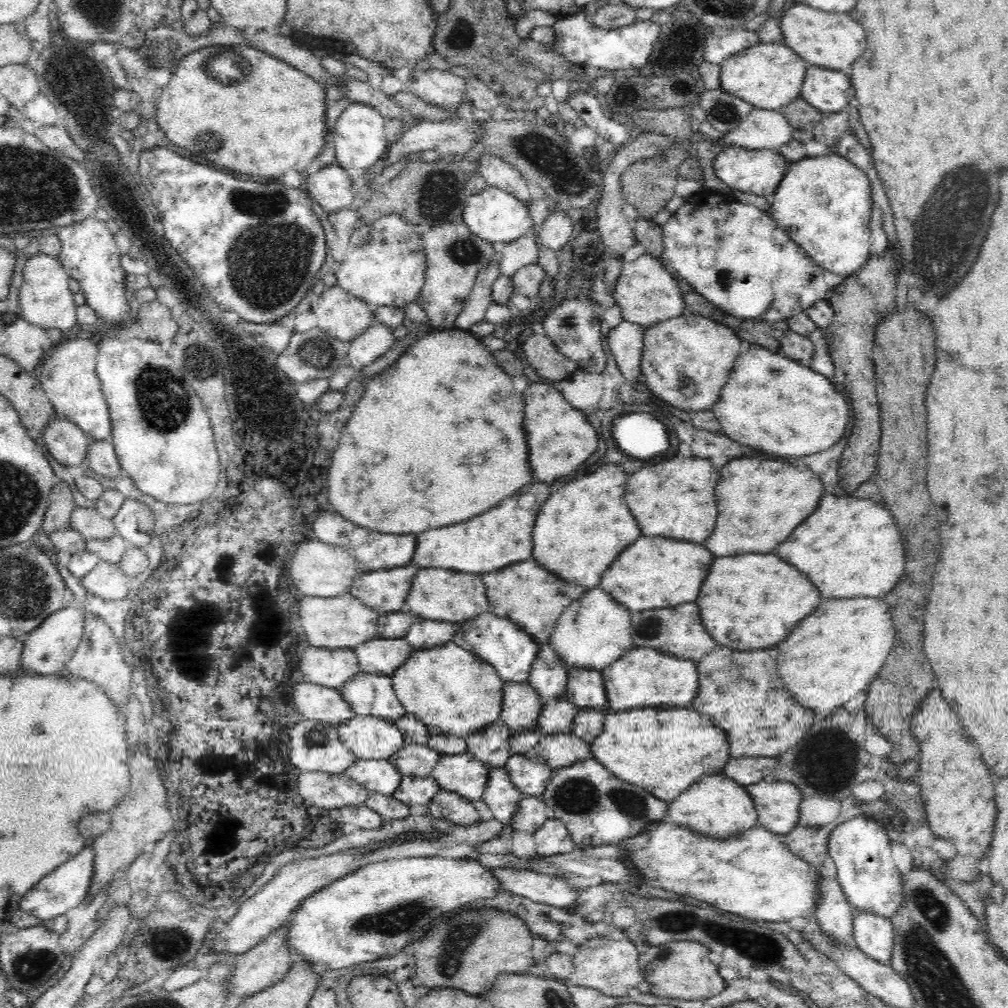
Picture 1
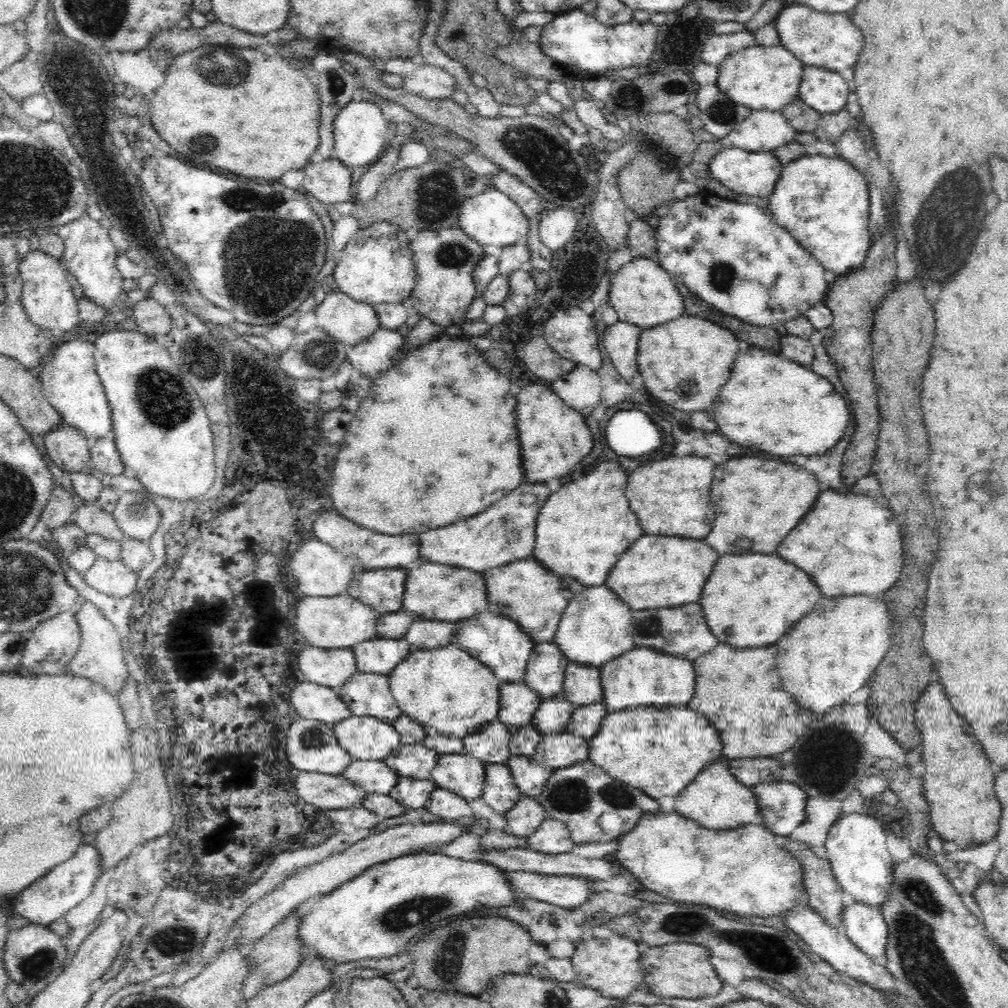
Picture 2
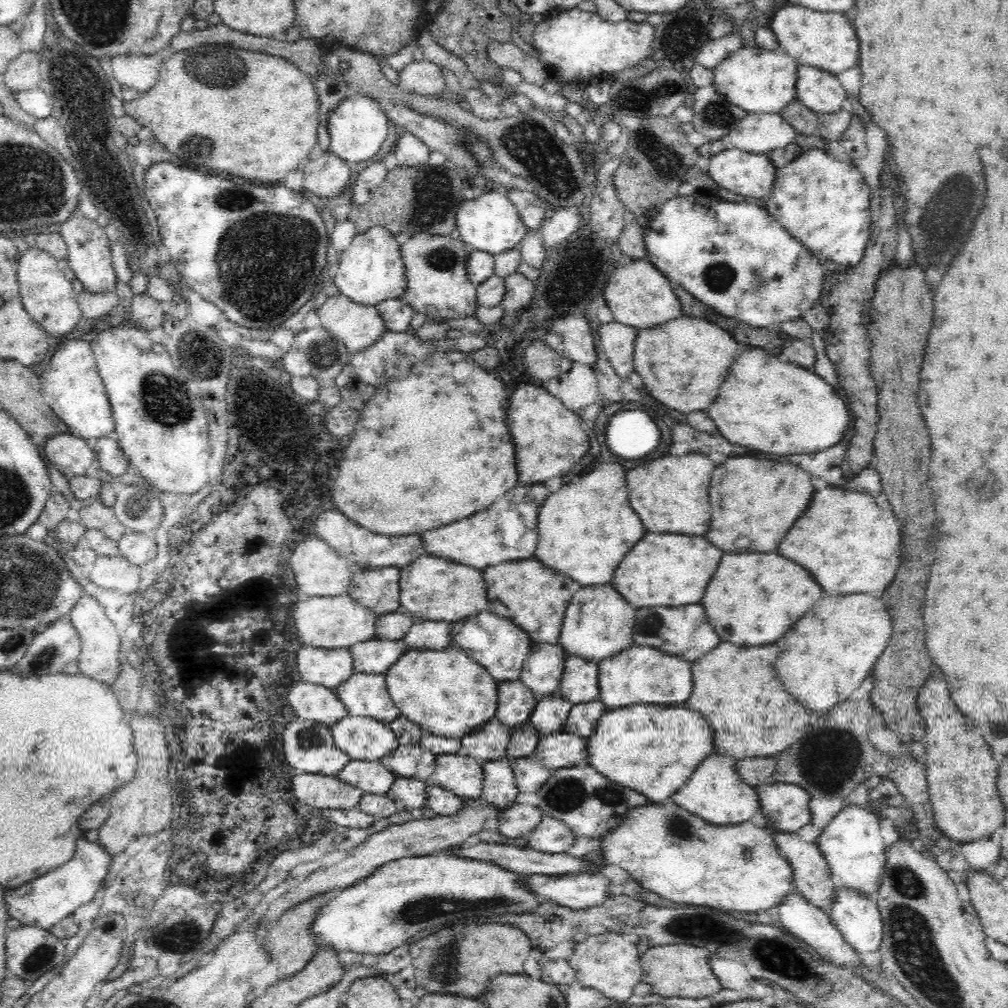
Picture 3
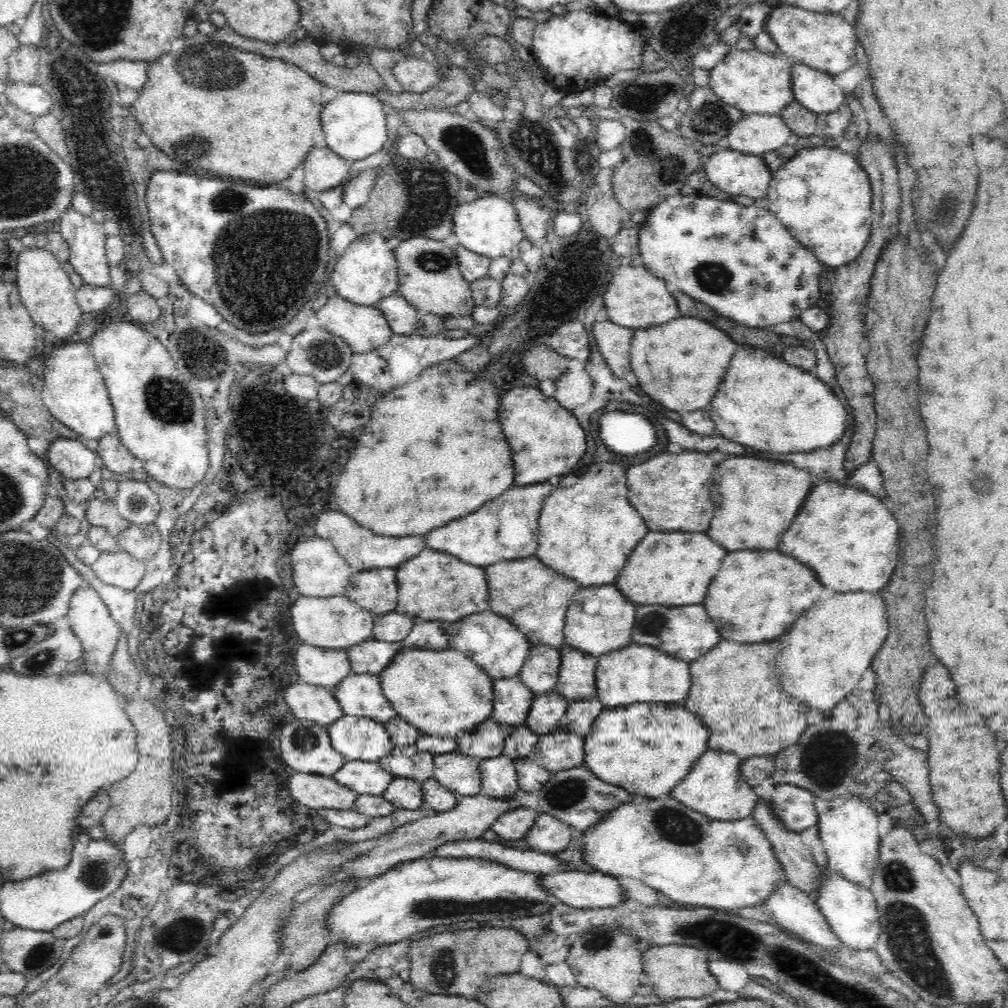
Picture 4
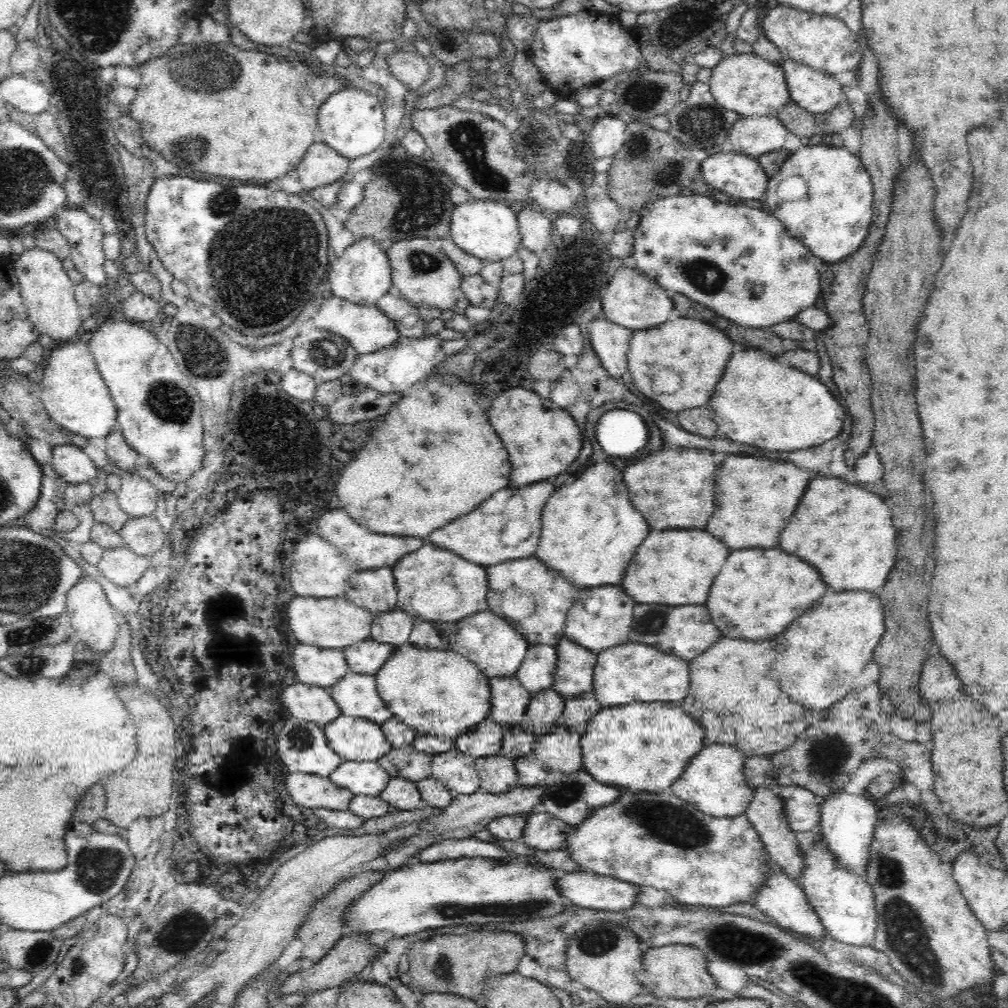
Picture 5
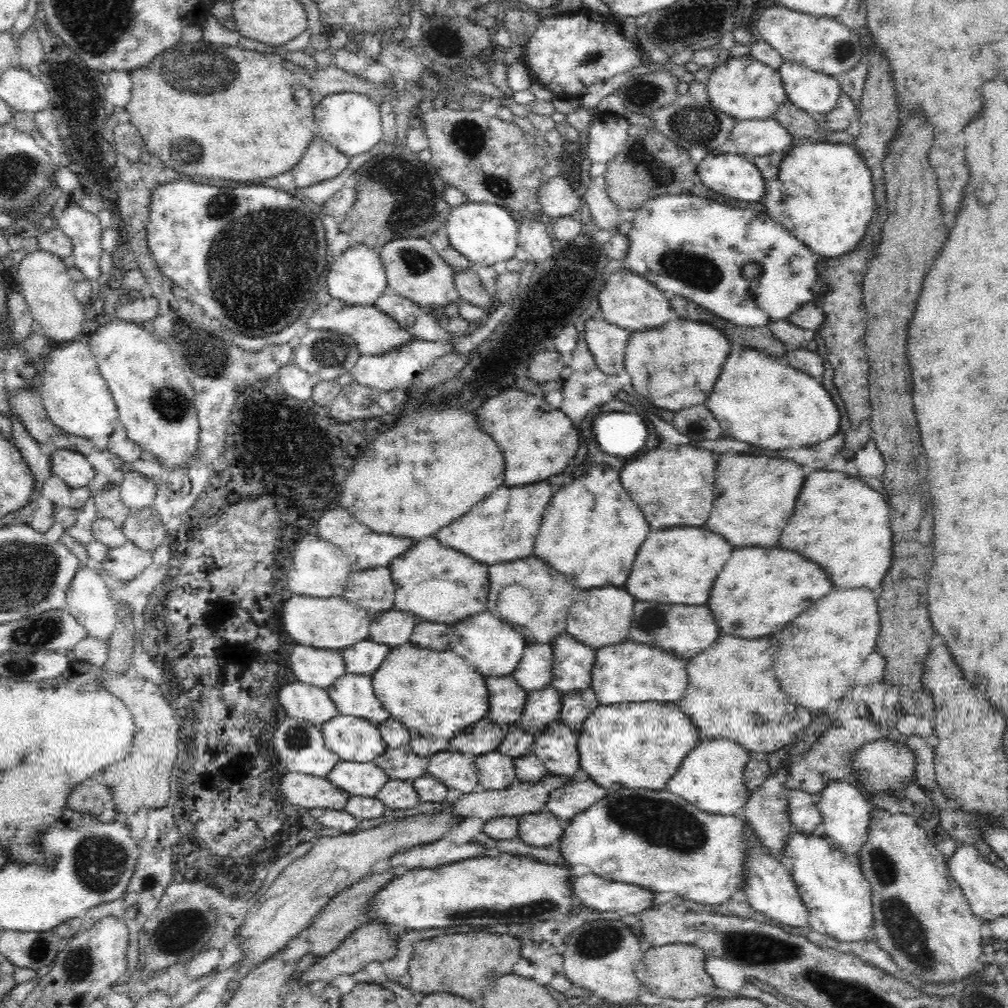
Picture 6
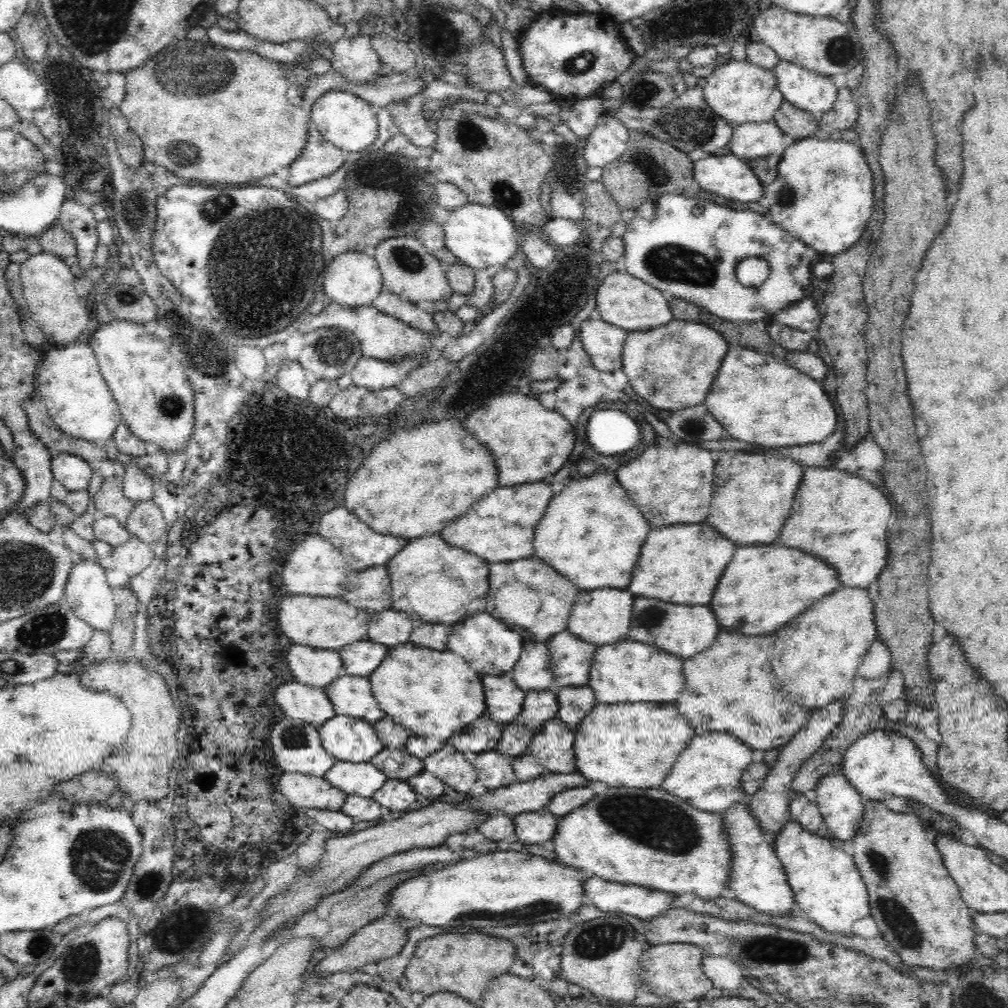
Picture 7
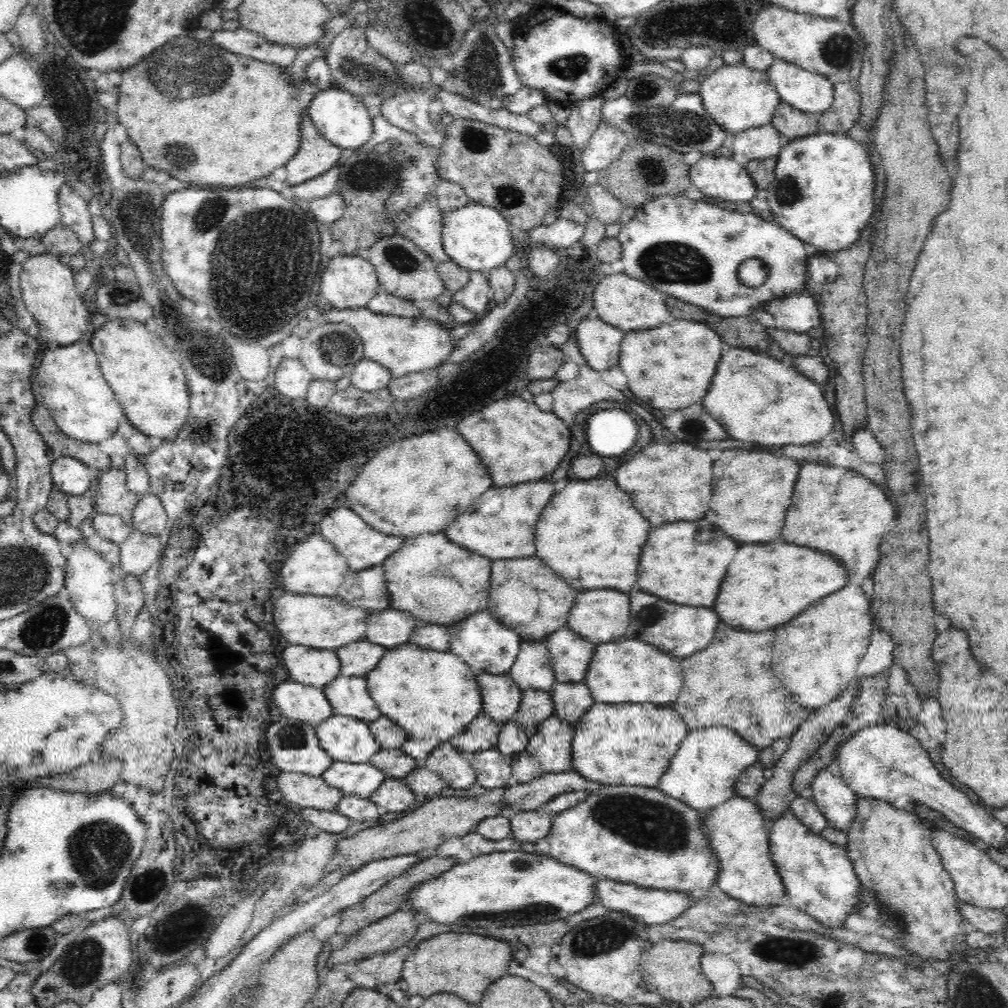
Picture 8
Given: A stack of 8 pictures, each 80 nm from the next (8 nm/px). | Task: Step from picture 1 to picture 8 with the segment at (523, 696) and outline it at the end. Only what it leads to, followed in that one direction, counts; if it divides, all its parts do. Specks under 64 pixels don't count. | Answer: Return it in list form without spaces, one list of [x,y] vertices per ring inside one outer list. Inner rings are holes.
[[[478,672],[476,680],[482,696],[482,712],[499,724],[512,719],[522,699],[522,691],[512,677],[509,674]]]

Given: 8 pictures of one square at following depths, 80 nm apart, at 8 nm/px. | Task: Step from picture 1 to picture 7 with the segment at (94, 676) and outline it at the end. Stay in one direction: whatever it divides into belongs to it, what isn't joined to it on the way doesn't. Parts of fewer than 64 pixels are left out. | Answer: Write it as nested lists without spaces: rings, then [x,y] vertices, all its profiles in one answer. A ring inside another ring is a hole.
[[[81,554],[73,560],[73,568],[65,589],[68,605],[75,615],[94,628],[96,631],[110,631],[116,620],[117,606],[113,598],[113,588],[108,584],[105,569],[92,558],[84,558]]]

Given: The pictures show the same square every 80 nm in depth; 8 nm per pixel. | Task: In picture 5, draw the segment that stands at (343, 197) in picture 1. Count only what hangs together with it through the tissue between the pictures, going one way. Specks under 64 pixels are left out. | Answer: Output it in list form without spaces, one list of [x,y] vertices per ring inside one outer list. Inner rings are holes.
[[[314,142],[296,172],[304,188],[318,188],[340,180],[348,172],[350,159],[342,157],[325,142]]]

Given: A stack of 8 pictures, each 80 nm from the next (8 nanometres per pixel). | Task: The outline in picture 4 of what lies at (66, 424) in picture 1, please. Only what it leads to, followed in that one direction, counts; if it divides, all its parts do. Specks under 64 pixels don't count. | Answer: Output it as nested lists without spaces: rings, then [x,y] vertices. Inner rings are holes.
[[[60,439],[50,443],[46,456],[50,465],[65,480],[89,478],[96,470],[96,453],[90,451],[80,439]]]

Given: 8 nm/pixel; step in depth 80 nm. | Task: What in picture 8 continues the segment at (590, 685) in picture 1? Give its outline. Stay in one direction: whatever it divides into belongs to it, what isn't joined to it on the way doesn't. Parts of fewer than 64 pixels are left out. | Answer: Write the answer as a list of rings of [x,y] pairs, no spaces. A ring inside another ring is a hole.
[[[567,626],[546,636],[542,642],[550,651],[555,680],[560,682],[584,681],[594,654],[595,644],[574,634]]]

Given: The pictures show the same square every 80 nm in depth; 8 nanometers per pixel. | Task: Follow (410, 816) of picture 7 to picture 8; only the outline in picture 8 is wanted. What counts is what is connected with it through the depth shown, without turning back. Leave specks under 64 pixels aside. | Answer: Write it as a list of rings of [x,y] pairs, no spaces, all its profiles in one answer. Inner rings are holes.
[[[470,796],[428,797],[423,805],[399,819],[380,824],[374,823],[372,827],[338,841],[335,856],[346,856],[346,862],[341,867],[353,866],[356,870],[372,861],[431,853],[450,838],[462,838],[465,834],[471,833],[484,818],[502,815],[505,807],[502,802],[483,804],[476,797]]]

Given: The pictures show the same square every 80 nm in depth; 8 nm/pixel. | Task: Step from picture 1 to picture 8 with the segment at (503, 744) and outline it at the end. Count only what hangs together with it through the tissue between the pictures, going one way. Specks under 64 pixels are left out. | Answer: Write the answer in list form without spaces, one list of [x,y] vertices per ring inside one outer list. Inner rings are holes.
[[[481,712],[466,725],[464,732],[454,735],[449,741],[471,756],[484,748],[495,748],[499,732],[500,724]]]

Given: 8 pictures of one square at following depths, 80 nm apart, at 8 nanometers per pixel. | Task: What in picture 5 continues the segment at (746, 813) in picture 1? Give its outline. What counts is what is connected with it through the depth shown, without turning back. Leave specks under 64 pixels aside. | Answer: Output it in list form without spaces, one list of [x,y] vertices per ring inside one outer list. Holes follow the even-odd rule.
[[[730,744],[704,746],[688,760],[682,774],[672,784],[672,792],[702,812],[718,818],[745,814],[755,792],[745,781],[745,759],[742,751]]]

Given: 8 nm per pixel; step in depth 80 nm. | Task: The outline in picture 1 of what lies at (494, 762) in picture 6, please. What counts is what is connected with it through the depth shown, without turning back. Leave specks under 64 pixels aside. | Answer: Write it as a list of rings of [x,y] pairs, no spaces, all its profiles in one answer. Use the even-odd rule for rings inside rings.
[[[489,766],[488,782],[481,800],[492,810],[494,819],[510,825],[522,796],[524,794],[514,786],[505,767]]]

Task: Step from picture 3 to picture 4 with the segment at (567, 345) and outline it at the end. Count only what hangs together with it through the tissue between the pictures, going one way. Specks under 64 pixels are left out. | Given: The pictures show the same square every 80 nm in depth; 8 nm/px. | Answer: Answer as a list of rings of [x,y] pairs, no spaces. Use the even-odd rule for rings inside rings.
[[[580,320],[562,324],[556,334],[550,336],[549,345],[567,358],[576,358],[582,362],[590,358],[590,334]]]

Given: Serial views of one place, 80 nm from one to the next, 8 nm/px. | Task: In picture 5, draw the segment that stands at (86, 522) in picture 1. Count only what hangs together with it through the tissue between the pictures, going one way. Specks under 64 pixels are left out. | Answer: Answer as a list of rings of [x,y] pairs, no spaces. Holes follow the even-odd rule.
[[[111,490],[97,492],[91,498],[89,505],[94,513],[95,520],[110,524],[114,532],[119,532],[123,524],[131,518],[125,510],[121,509],[117,492]]]

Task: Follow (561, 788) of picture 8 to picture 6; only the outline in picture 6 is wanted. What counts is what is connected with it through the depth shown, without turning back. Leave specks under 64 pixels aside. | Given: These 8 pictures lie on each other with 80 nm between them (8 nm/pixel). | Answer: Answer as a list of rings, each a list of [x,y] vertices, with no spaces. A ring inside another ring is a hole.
[[[547,772],[538,782],[518,780],[509,787],[502,789],[486,789],[483,792],[472,791],[454,801],[451,810],[464,819],[478,816],[478,818],[484,820],[484,822],[488,822],[488,820],[494,817],[517,817],[526,813],[538,812],[543,806],[546,806],[550,793],[563,787],[570,779],[574,779],[574,776],[554,775]]]

